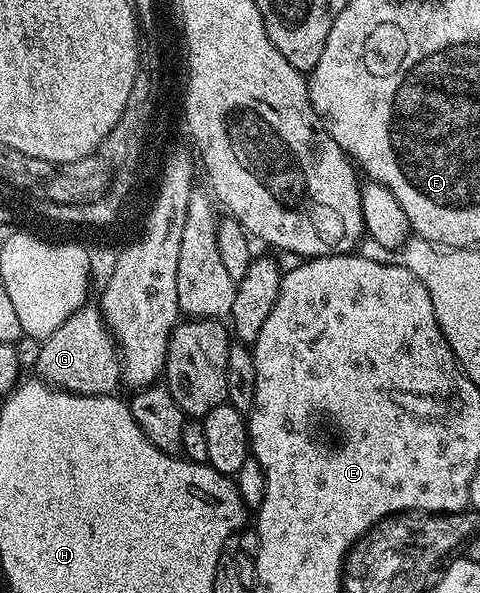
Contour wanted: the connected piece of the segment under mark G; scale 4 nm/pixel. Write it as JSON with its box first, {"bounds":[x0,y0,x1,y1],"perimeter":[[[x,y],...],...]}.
{"bounds":[34,304,122,396],"perimeter":[[[85,304],[39,343],[34,365],[41,379],[57,390],[68,390],[82,396],[115,395],[122,382],[120,352],[116,339],[104,323],[104,316],[95,305]]]}

